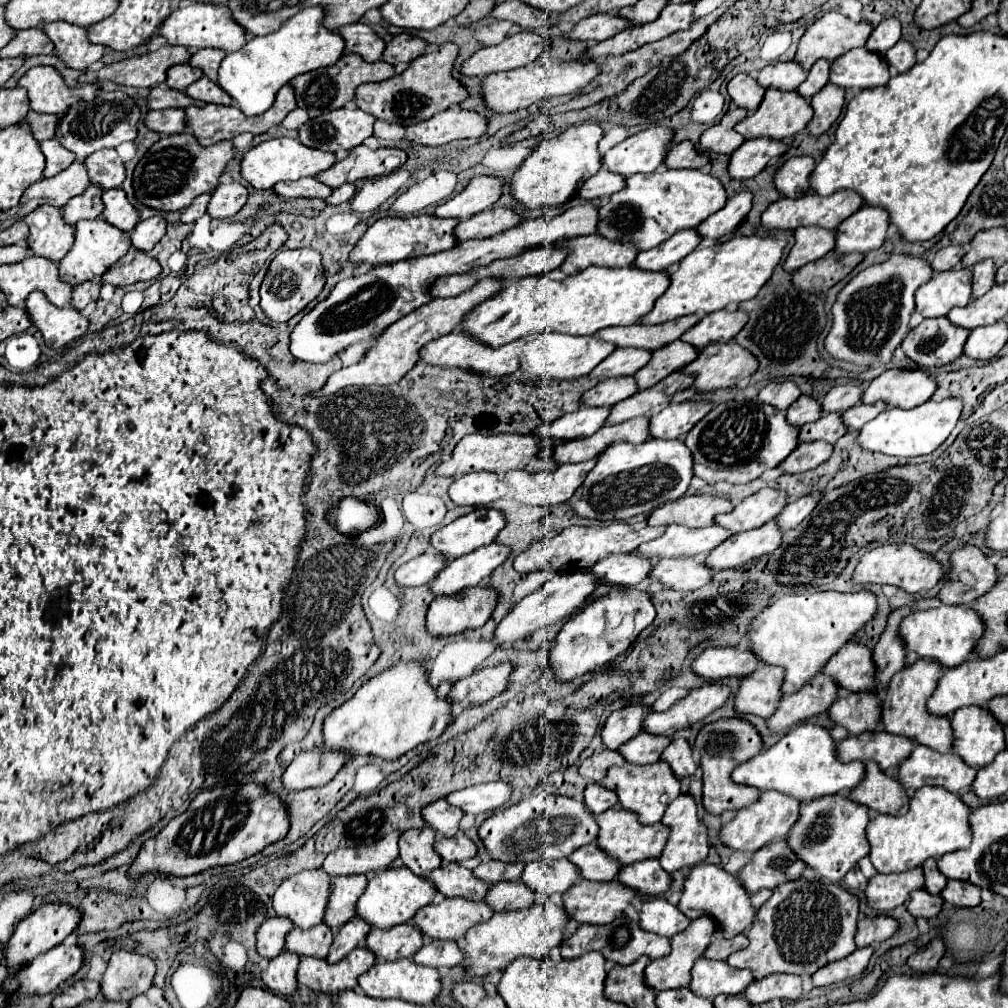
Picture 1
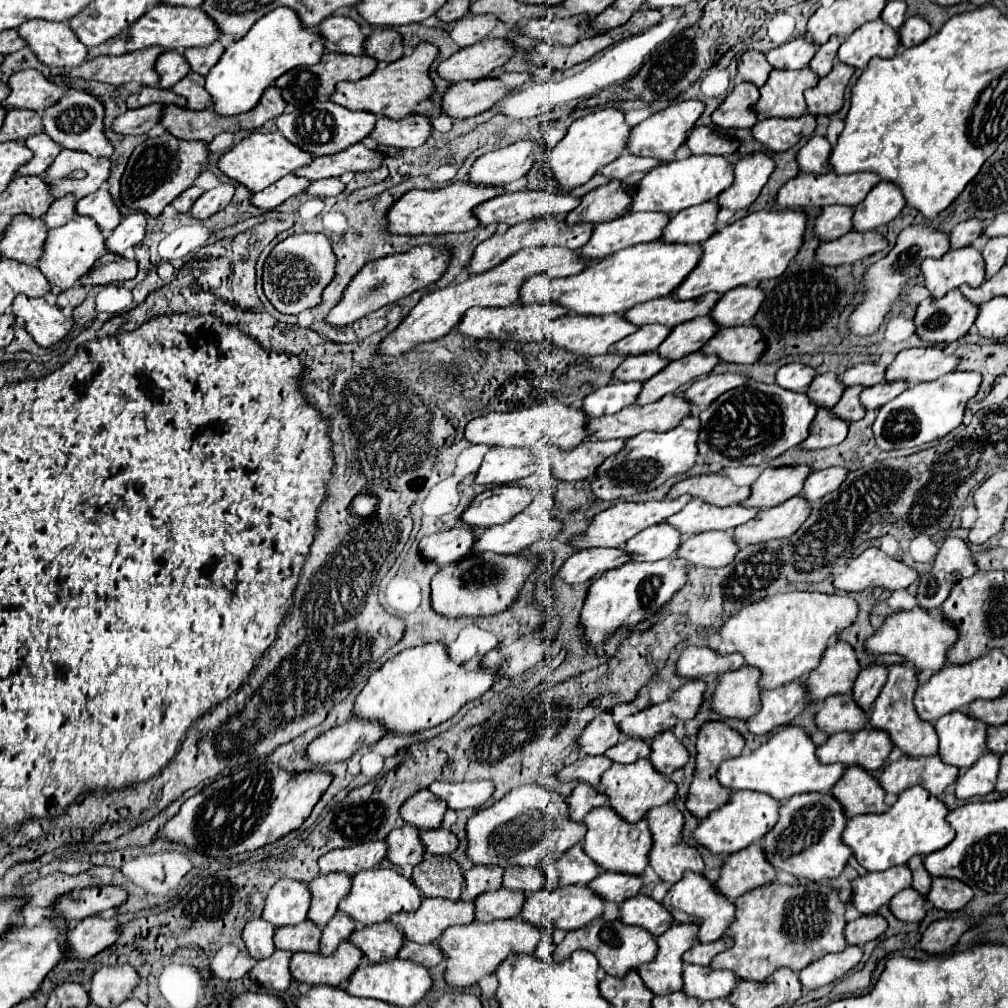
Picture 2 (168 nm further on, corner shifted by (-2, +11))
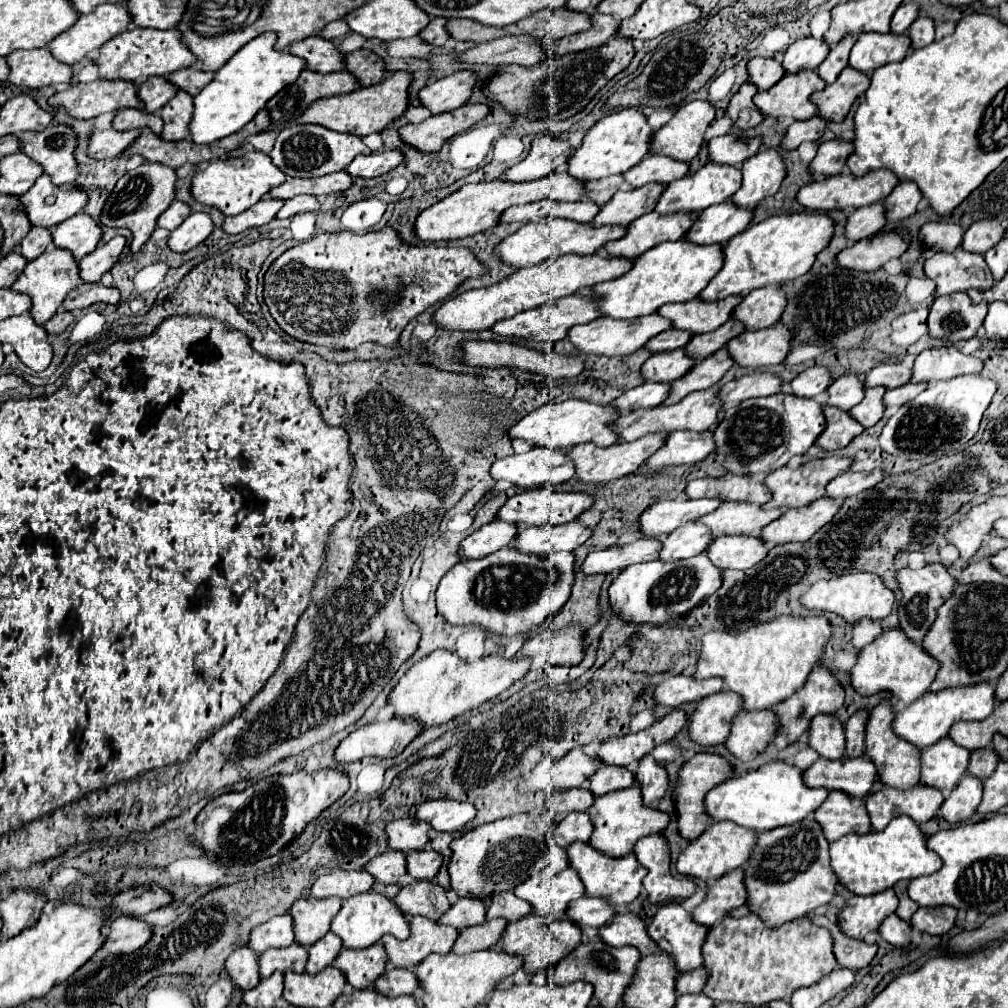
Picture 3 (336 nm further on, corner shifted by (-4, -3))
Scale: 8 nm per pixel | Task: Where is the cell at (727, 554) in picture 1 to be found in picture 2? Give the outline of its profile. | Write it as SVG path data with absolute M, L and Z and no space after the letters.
M794 496L774 508L764 508L750 522L736 526L734 538L740 546L768 542L774 538L786 538L794 534L810 516L810 504L804 496Z

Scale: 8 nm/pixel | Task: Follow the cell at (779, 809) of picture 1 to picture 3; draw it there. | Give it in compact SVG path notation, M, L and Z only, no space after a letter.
M732 820L714 822L702 836L692 840L690 846L678 856L676 870L686 876L692 876L692 878L702 878L708 882L716 880L716 878L724 876L726 872L732 872L732 870L744 866L744 862L752 856L756 840L758 840L758 834L752 832L752 828L738 826Z

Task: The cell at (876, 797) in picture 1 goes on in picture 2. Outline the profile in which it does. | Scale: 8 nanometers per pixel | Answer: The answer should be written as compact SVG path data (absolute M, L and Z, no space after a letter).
M848 766L830 794L838 798L846 818L852 818L856 814L882 814L888 810L884 804L886 794L880 784L872 778L872 774L858 766Z

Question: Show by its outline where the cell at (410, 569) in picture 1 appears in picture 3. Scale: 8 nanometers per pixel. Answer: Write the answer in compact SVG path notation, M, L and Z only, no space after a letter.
M494 520L486 526L482 526L480 530L476 530L474 534L470 534L468 538L464 538L458 548L458 556L460 556L460 560L484 558L484 556L508 546L512 542L512 536L516 536L516 532L518 532L516 526Z

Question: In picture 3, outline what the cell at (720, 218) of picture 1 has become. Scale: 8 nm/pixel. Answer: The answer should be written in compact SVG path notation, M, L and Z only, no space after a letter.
M762 150L742 164L742 188L732 202L744 210L754 210L764 198L774 196L786 176L784 162L776 150Z

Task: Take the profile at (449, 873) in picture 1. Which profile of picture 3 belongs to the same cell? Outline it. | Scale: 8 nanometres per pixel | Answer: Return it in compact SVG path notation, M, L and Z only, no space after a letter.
M414 880L412 884L404 886L394 900L404 914L422 914L432 920L440 920L440 916L452 906L446 890L436 880Z

